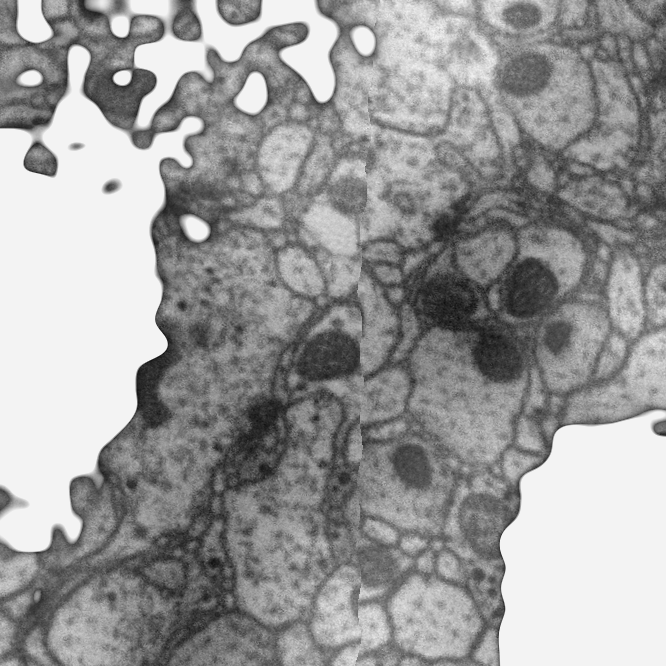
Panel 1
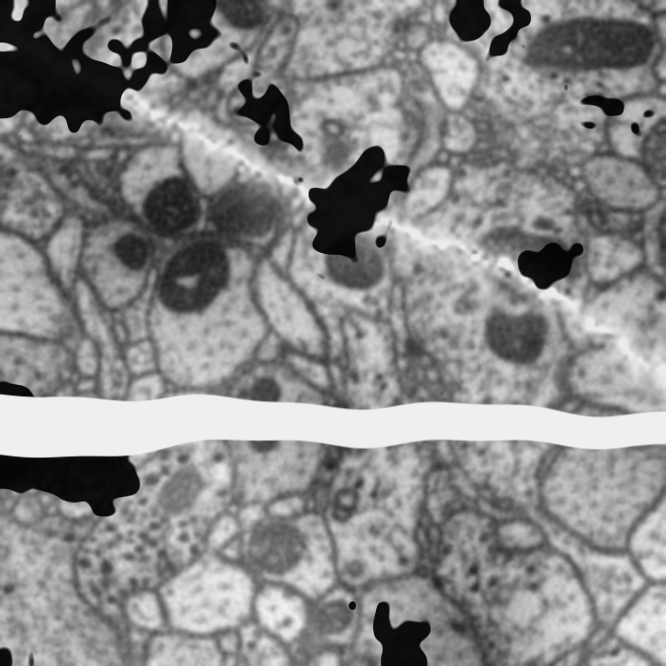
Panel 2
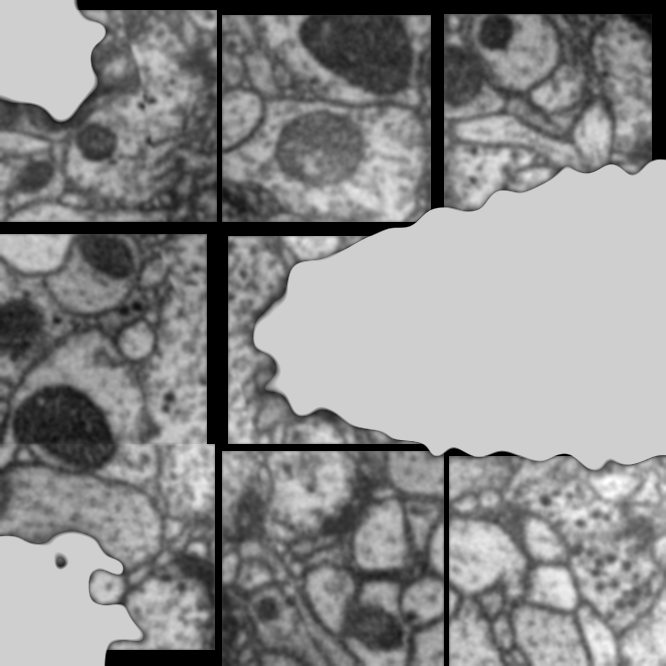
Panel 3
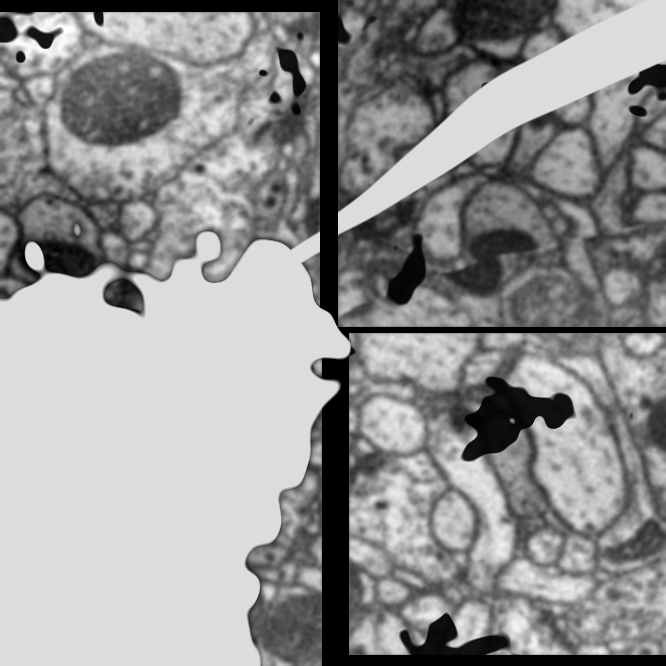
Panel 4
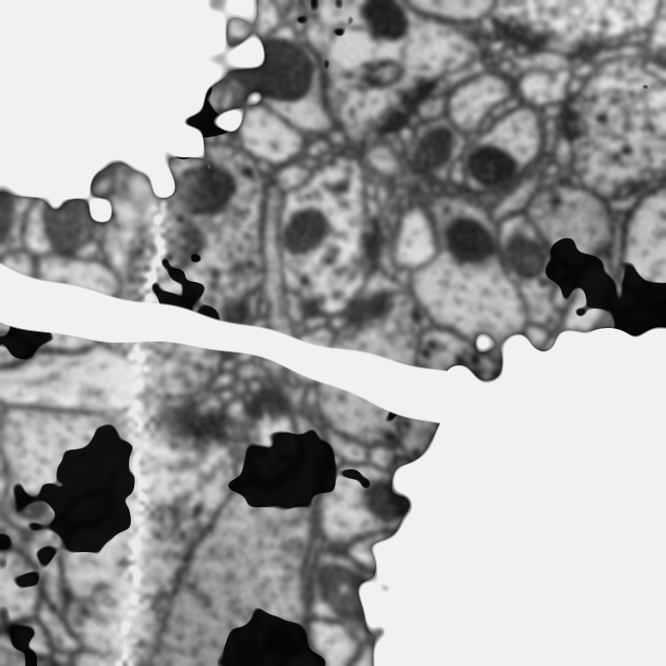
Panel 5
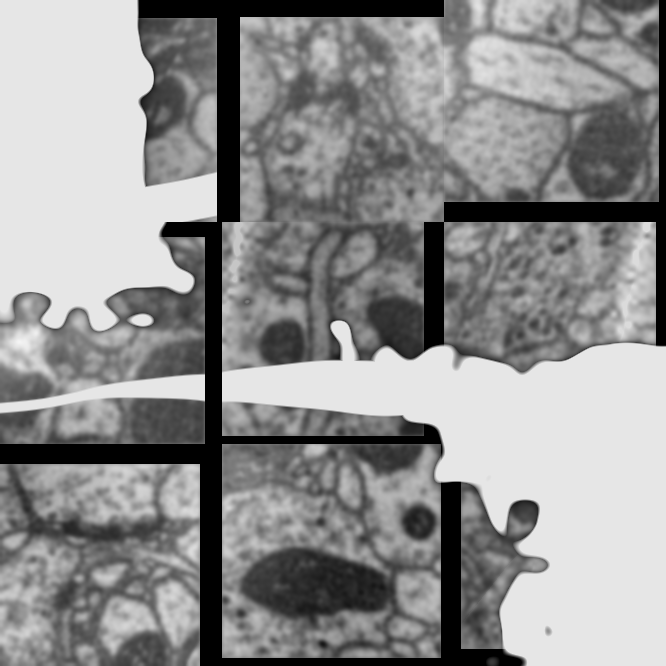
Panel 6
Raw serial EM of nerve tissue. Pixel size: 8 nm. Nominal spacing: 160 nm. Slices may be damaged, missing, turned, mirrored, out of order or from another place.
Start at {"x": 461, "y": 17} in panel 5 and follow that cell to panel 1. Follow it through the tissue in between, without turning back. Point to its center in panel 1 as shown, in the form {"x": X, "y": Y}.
{"x": 550, "y": 89}

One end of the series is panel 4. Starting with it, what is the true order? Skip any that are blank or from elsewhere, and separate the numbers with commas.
4, 3, 1, 2, 6, 5

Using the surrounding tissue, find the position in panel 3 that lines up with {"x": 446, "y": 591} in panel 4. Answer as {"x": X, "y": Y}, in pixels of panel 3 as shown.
{"x": 557, "y": 130}

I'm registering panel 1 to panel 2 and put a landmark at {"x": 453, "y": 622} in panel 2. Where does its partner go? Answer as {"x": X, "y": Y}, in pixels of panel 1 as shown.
{"x": 199, "y": 651}

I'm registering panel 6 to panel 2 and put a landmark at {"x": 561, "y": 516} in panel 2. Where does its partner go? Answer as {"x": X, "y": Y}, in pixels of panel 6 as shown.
{"x": 473, "y": 164}

